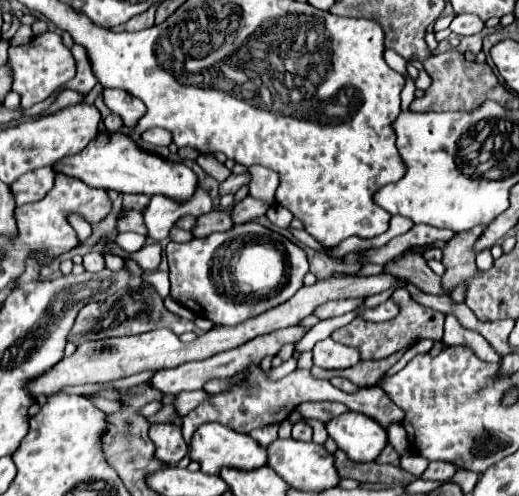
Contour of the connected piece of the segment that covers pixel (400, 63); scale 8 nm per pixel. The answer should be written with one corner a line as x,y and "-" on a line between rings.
385,50
385,62
395,70
399,72
401,76
407,74
407,60
403,56
399,56
395,50

